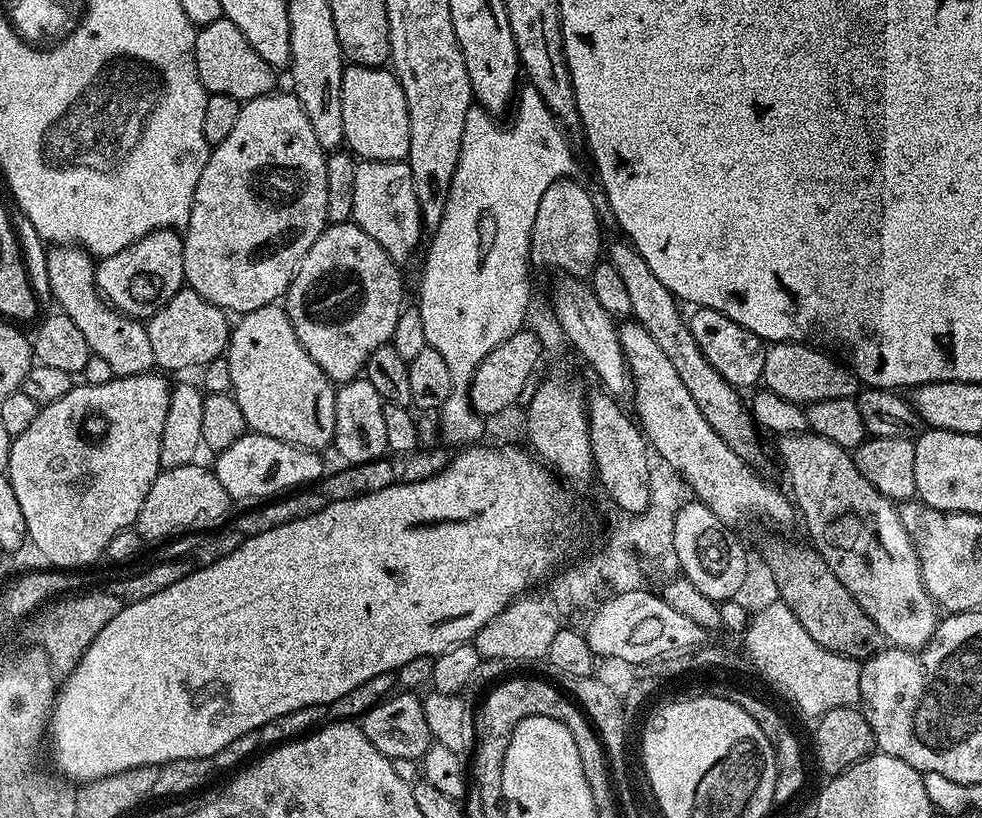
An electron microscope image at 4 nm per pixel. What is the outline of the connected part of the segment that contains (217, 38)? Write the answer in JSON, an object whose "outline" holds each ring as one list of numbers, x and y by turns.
{"outline":[[229,20,210,22,210,26,197,31,194,58,198,66,198,78,210,94,226,94,235,100,247,102,269,95,277,87,277,73,265,60,258,58,258,50,246,42,242,30,238,30,238,26]]}

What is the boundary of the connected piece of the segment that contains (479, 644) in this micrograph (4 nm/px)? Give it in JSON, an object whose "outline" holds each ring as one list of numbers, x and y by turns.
{"outline":[[525,594,517,596,512,603,507,604,498,615,490,618,490,622,486,622,486,626,482,626,482,630,478,630,478,634,474,637,476,648,480,651,483,658,510,658,517,662,523,660,536,660,547,653,550,641,553,640,554,634,558,634,558,630,562,627,562,616,555,609,555,602,551,596,543,594,543,596,532,596,536,594]]}

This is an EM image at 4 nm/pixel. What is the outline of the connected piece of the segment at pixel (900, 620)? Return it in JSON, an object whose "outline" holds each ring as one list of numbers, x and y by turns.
{"outline":[[806,431,801,435,781,435,776,440,780,451,780,460,784,463,784,472,788,475,788,484,792,487,791,499,798,509,798,516,804,519,808,527,811,547,830,566,830,570,850,590,850,594,866,610,866,614,878,626,881,637,891,647,919,650,928,643,938,623,938,605,926,590,920,573,918,554,912,545,912,536,902,526,902,520,893,501,888,500,854,466,852,452,838,446,813,432]]}

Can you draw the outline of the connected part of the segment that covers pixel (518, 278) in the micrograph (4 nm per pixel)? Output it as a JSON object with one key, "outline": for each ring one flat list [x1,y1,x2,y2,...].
{"outline":[[524,86,519,89,511,116,509,124,499,124,493,113,485,112,479,106,471,107,466,114,461,152,450,182,450,194,442,222,438,222,438,230,431,233,429,240,432,241,424,256,424,273,420,276,418,307,422,314,422,327,426,330,426,342,428,347,442,354,446,367,450,369,452,393,438,409,440,432,449,440,449,445,472,446,484,435,484,421,480,413,472,409,468,387,482,358,486,358,494,346,506,342,506,338,525,327,528,299,532,296,532,284,528,281,531,232,538,204,551,183,571,177,576,168,576,156,568,145,569,137,536,88]]}

